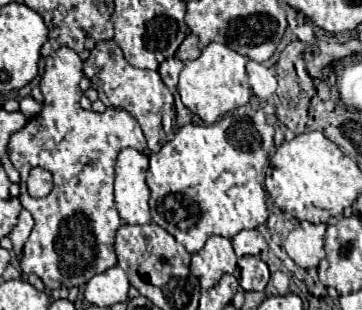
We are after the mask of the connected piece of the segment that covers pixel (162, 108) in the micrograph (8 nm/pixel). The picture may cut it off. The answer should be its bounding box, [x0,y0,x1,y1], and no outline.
[84,41,176,153]

